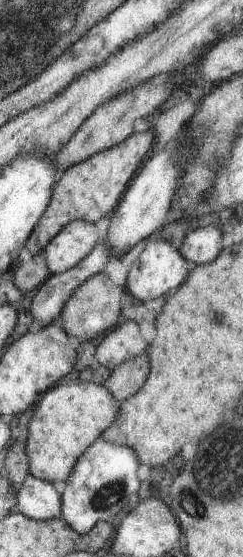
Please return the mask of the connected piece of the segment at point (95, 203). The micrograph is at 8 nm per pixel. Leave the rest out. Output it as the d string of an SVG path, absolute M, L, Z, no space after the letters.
M153 128L140 133L133 133L121 143L103 149L87 157L87 159L67 167L53 185L49 203L47 203L45 211L35 223L26 240L25 249L32 256L35 253L40 253L43 247L71 221L82 220L95 223L104 216L110 216L118 201L122 198L123 193L127 190L129 179L135 176L135 173L142 165L141 161L146 159L149 154L154 137L155 131Z

